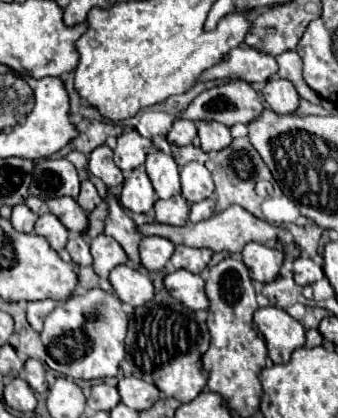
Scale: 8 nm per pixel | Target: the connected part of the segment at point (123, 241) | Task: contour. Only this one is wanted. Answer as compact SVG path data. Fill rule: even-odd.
M90 174L90 182L94 182L94 186L98 188L100 196L108 196L108 218L106 218L106 236L112 236L128 254L130 264L134 270L140 270L140 256L138 256L138 244L142 240L142 234L138 232L134 220L122 210L120 202L116 196L108 194L108 188L104 186L102 180L98 180L96 176Z

